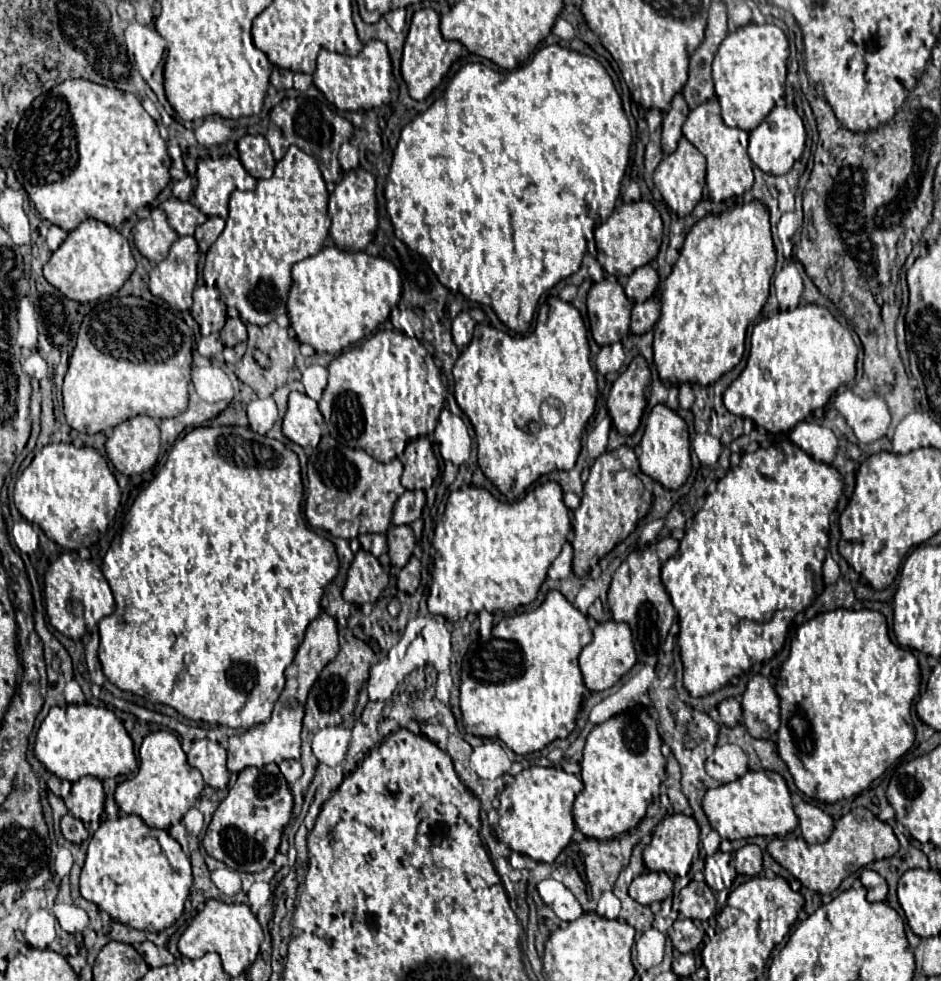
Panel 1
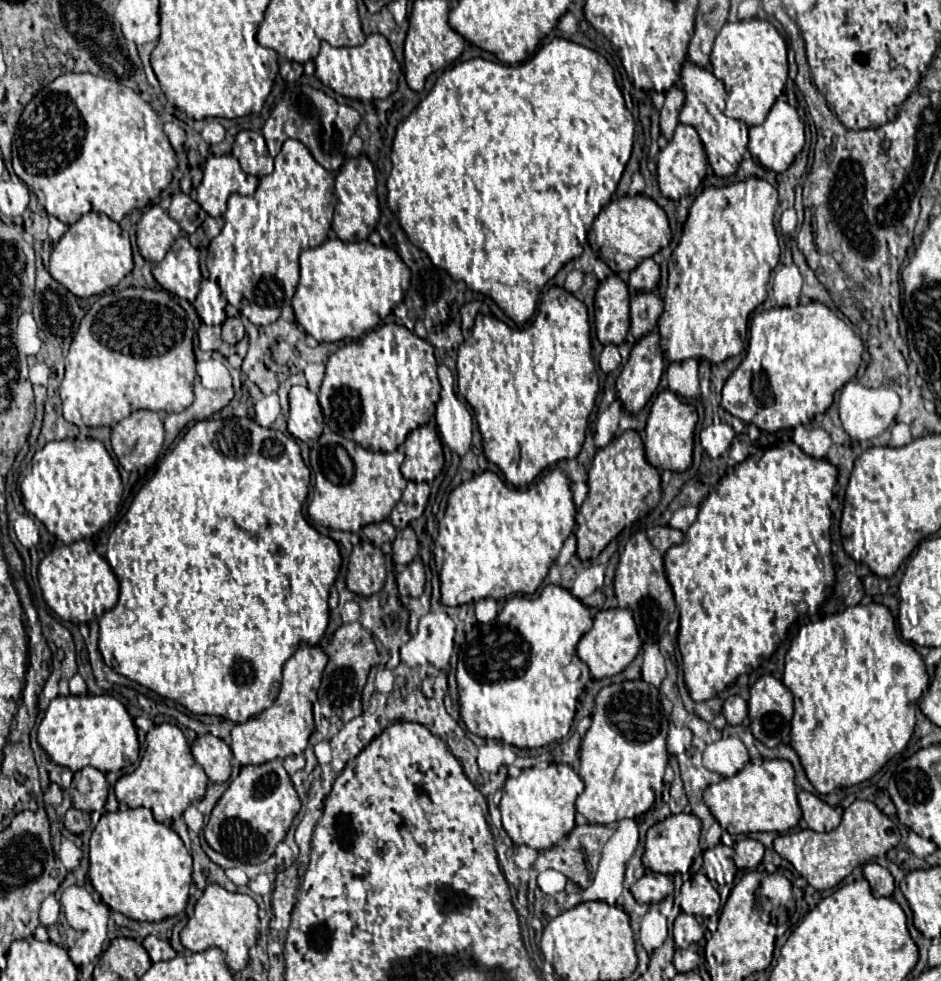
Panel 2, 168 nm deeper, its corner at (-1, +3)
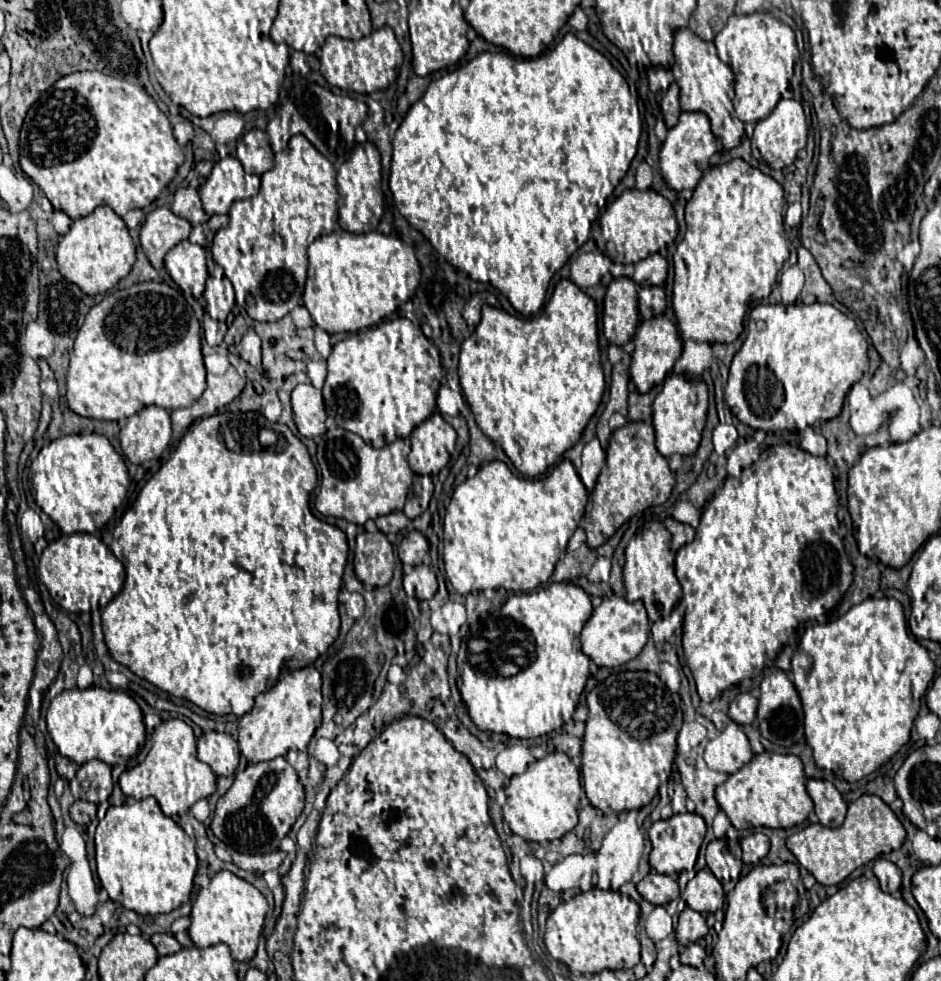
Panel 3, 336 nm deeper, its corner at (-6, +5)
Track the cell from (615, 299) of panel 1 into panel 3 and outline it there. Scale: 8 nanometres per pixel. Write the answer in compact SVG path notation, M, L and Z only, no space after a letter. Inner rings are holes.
M629 277L613 279L605 293L603 305L603 333L609 343L625 345L637 329L637 291Z

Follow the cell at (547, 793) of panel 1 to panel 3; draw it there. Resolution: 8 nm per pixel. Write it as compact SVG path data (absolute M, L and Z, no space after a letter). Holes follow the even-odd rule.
M551 753L539 761L533 761L521 775L511 777L505 787L507 803L503 805L503 819L511 831L525 841L545 843L561 839L577 825L577 807L581 797L579 769L565 753Z

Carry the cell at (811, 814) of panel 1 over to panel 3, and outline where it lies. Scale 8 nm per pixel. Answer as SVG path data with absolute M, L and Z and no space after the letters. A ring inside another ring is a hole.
M811 779L811 781L807 781L807 793L815 803L815 813L823 827L835 829L835 827L843 825L843 819L847 813L847 803L843 801L841 793L835 789L833 783Z

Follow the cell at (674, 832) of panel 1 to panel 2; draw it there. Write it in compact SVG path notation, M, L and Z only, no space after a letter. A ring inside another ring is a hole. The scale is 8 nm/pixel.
M688 813L670 815L668 819L658 821L646 833L646 843L644 843L646 851L642 855L644 867L652 869L654 873L664 873L664 875L676 875L676 873L686 875L697 853L702 853L699 847L700 834L700 820L696 819L694 815L688 815Z

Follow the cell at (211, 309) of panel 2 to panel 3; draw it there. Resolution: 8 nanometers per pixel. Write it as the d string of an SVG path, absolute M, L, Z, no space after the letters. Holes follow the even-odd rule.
M209 276L203 293L206 299L206 312L219 322L225 322L235 305L235 293L229 279Z

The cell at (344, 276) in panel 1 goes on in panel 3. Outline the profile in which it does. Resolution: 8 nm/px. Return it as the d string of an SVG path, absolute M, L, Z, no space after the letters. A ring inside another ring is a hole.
M335 231L308 247L308 270L303 303L317 327L333 333L357 333L377 325L407 303L419 285L421 267L412 247L377 231L353 235Z

